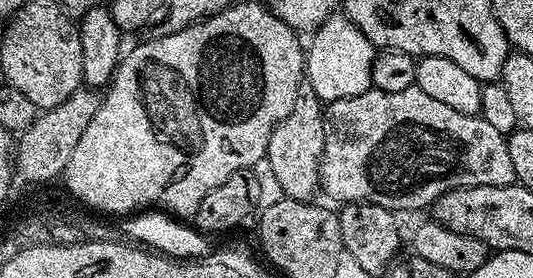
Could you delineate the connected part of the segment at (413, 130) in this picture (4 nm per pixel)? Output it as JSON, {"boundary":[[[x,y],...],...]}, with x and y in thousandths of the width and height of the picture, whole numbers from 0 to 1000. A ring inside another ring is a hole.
{"boundary":[[[694,317],[681,342],[666,342],[651,356],[615,367],[610,410],[610,525],[602,561],[602,662],[600,676],[610,680],[617,709],[627,709],[632,730],[660,730],[666,723],[694,723],[720,752],[754,759],[752,752],[790,752],[811,741],[812,727],[824,719],[839,687],[859,680],[861,673],[884,673],[886,665],[927,665],[944,673],[961,665],[970,651],[966,597],[959,586],[959,543],[951,543],[949,482],[929,471],[921,442],[901,414],[854,399],[854,385],[839,385],[839,371],[824,371],[818,356],[809,356],[786,317],[765,320],[764,327],[711,327]]]}

